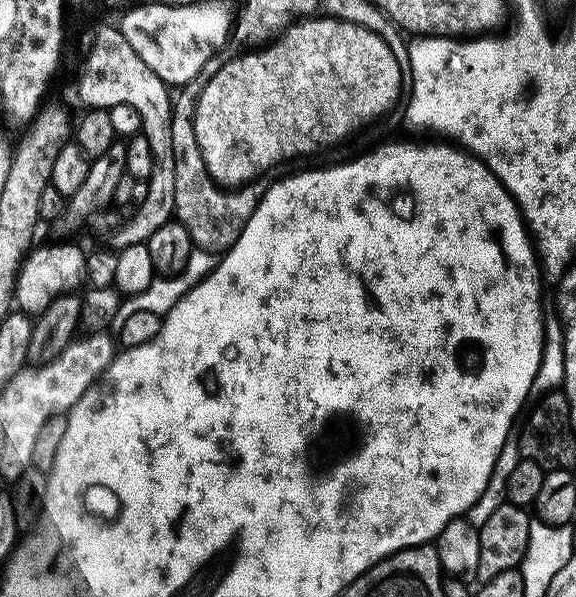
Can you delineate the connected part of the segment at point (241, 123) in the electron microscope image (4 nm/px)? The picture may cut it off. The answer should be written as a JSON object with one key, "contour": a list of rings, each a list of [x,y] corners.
{"contour":[[[329,16],[300,18],[291,26],[285,27],[282,35],[275,42],[269,43],[259,50],[245,52],[248,52],[245,56],[236,56],[233,60],[225,59],[220,67],[212,73],[210,82],[206,82],[206,86],[198,98],[194,114],[194,138],[198,138],[198,150],[202,150],[202,158],[208,158],[204,165],[212,166],[210,170],[214,170],[214,168],[222,166],[222,158],[224,160],[228,158],[228,186],[220,186],[222,195],[225,197],[240,197],[242,192],[248,191],[249,184],[256,184],[260,180],[259,176],[265,175],[263,183],[269,185],[273,184],[275,180],[281,180],[284,176],[297,170],[307,169],[309,166],[327,166],[333,162],[343,161],[345,159],[344,144],[358,143],[360,135],[367,128],[372,128],[375,124],[381,124],[384,128],[396,128],[404,120],[406,106],[410,102],[412,93],[411,75],[400,64],[400,60],[394,58],[394,50],[390,50],[390,46],[386,46],[383,38],[354,22],[335,20]]]}

